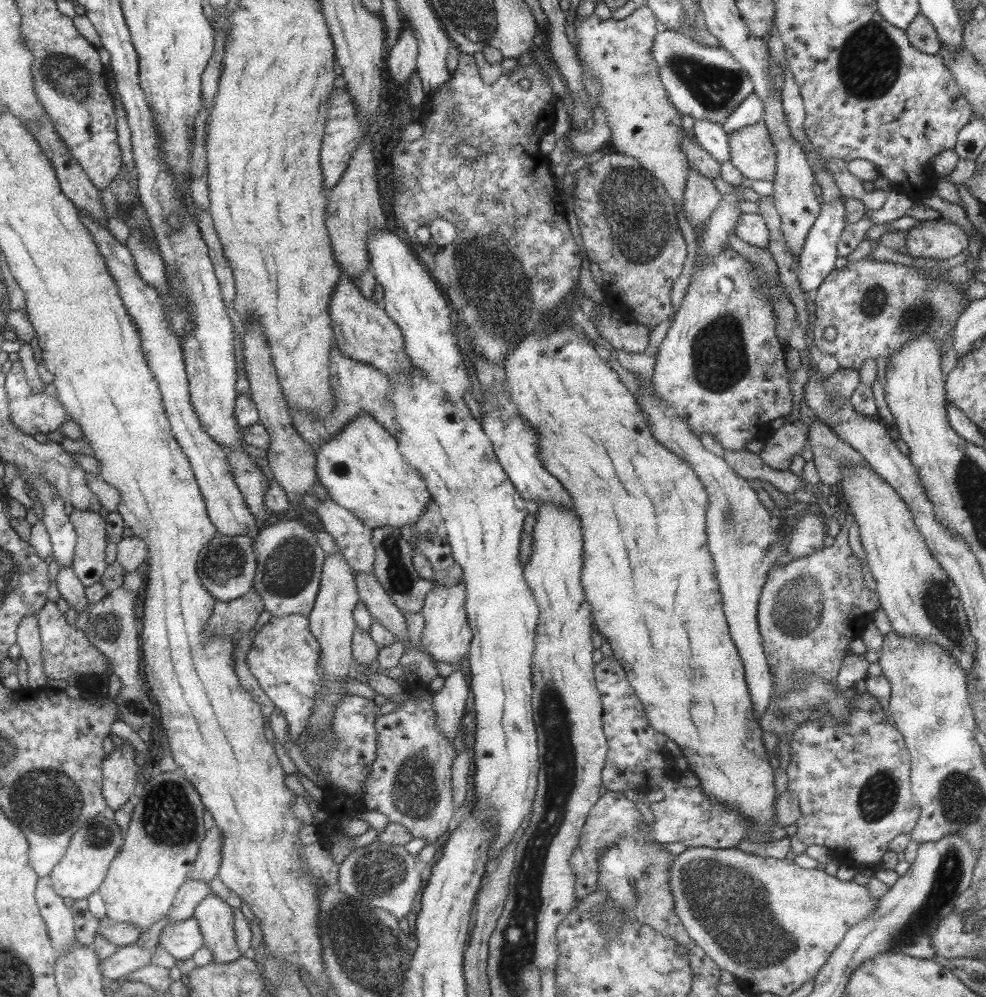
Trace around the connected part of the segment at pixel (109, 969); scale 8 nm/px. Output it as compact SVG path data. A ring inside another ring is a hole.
M135 945L120 947L120 950L108 960L101 962L101 973L107 981L115 981L117 978L127 978L134 969L143 964L149 964L150 951L141 951Z

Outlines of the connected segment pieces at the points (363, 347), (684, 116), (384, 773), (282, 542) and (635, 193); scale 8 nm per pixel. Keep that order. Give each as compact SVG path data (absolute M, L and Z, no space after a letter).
M341 274L341 280L337 281L328 312L331 315L333 339L342 355L356 362L365 362L386 376L394 372L398 372L398 376L404 376L411 370L400 327L388 317L382 305L365 299L359 293L356 283L345 274Z
M665 29L657 33L652 56L660 67L660 80L668 92L668 100L681 115L681 129L688 138L694 138L693 123L699 119L723 124L753 90L749 75L727 49L697 43L680 30Z
M419 678L407 685L408 698L401 701L389 714L376 718L376 760L371 772L365 778L363 802L366 811L375 811L388 817L389 823L401 824L411 837L423 838L425 846L433 844L443 832L453 816L452 760L456 757L453 745L436 726L436 711L432 704L434 692Z
M279 519L275 524L260 526L260 532L252 543L256 555L256 574L252 589L263 599L264 611L270 613L272 617L281 618L299 614L307 618L311 613L324 561L324 552L311 529L294 519Z
M609 153L601 157L598 161L593 162L587 168L578 169L574 174L574 192L572 193L572 212L575 214L579 232L581 234L585 253L588 257L588 261L598 264L599 269L602 272L602 284L601 290L605 294L605 304L608 306L609 312L616 312L620 316L620 322L623 323L639 323L646 326L649 331L653 331L655 326L660 322L663 322L666 318L671 316L673 308L669 300L669 293L671 290L671 284L675 282L675 278L679 276L681 268L683 268L683 262L685 262L685 244L683 244L683 238L681 238L681 232L677 228L677 222L675 222L675 210L673 210L673 204L669 202L669 195L664 190L664 186L661 185L660 179L653 177L651 173L637 162L636 158L629 157L628 154Z

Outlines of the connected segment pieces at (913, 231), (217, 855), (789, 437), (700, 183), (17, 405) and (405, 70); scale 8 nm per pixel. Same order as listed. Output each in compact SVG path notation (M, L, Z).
M947 219L920 221L907 230L905 247L913 258L933 258L937 262L959 254L967 247L967 234Z
M211 827L205 839L200 843L196 862L189 873L192 880L201 880L206 885L218 874L218 866L221 860L222 843L224 836L221 832Z
M785 423L763 438L763 448L758 457L774 470L788 471L791 459L804 447L807 447L806 433L795 424Z
M688 168L687 184L683 200L685 220L693 227L706 222L717 207L721 195L711 180L693 168Z
M14 362L12 369L8 372L7 383L5 387L8 391L10 399L10 418L13 424L33 436L33 434L51 434L55 430L60 430L61 426L65 424L73 424L72 415L67 411L67 408L58 400L58 398L51 398L49 394L40 392L36 394L33 387L29 385L28 376L24 370L24 365L20 362Z
M403 25L385 61L389 78L395 84L405 84L406 79L413 74L417 53L417 40L413 36L413 30L411 26Z

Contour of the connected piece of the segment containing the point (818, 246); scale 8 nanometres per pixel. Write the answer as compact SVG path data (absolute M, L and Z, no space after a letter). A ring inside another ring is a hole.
M843 196L831 200L831 202L823 202L820 204L820 211L818 217L811 225L807 237L805 237L805 243L803 243L803 249L799 251L799 258L797 264L797 275L799 286L802 292L809 292L809 290L815 290L819 288L824 278L834 269L833 262L837 258L837 252L835 251L835 244L839 238L839 234L843 230L846 222L848 222L847 211L845 210L845 199Z

